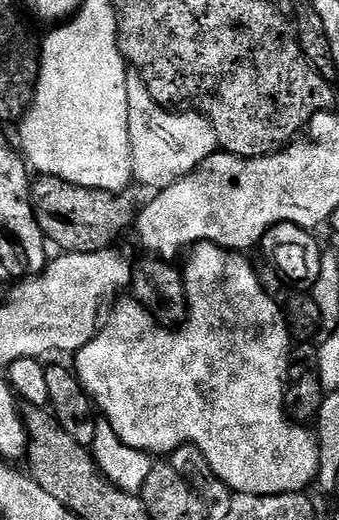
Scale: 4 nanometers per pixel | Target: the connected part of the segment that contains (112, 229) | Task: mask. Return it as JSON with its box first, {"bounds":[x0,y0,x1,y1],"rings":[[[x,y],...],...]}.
{"bounds":[31,176,135,254],"rings":[[[41,176],[32,183],[31,197],[37,223],[46,239],[58,251],[66,254],[90,254],[108,250],[113,241],[132,227],[135,222],[135,206],[128,193],[113,194],[109,190],[83,188],[62,178]]]}

